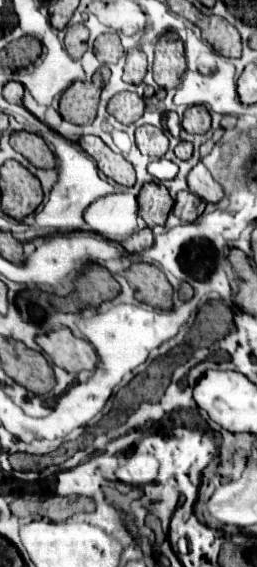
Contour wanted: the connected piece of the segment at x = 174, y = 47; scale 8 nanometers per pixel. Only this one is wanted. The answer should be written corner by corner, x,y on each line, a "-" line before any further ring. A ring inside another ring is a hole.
165,32
163,36
159,36
155,44
155,60
153,60
155,82
165,90
175,88
183,70
185,70
183,42
179,40
179,34

